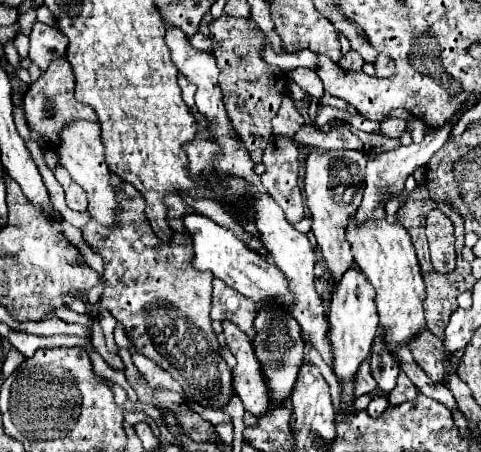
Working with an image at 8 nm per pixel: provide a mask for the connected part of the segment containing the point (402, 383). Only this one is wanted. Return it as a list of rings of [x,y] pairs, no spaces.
[[[401,372],[399,374],[399,378],[397,378],[397,386],[389,392],[389,402],[391,402],[391,406],[395,406],[395,404],[401,404],[401,402],[407,402],[407,400],[415,400],[417,398],[417,388],[413,388],[413,382]]]

